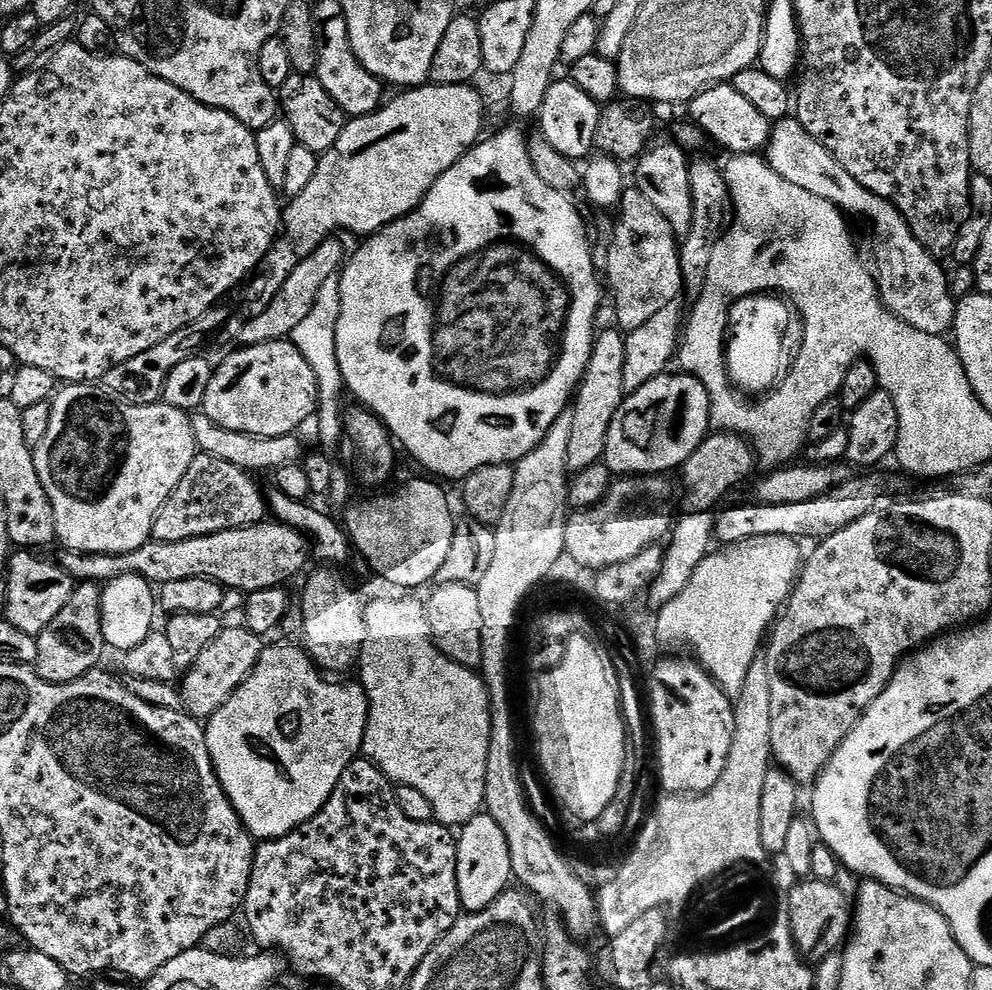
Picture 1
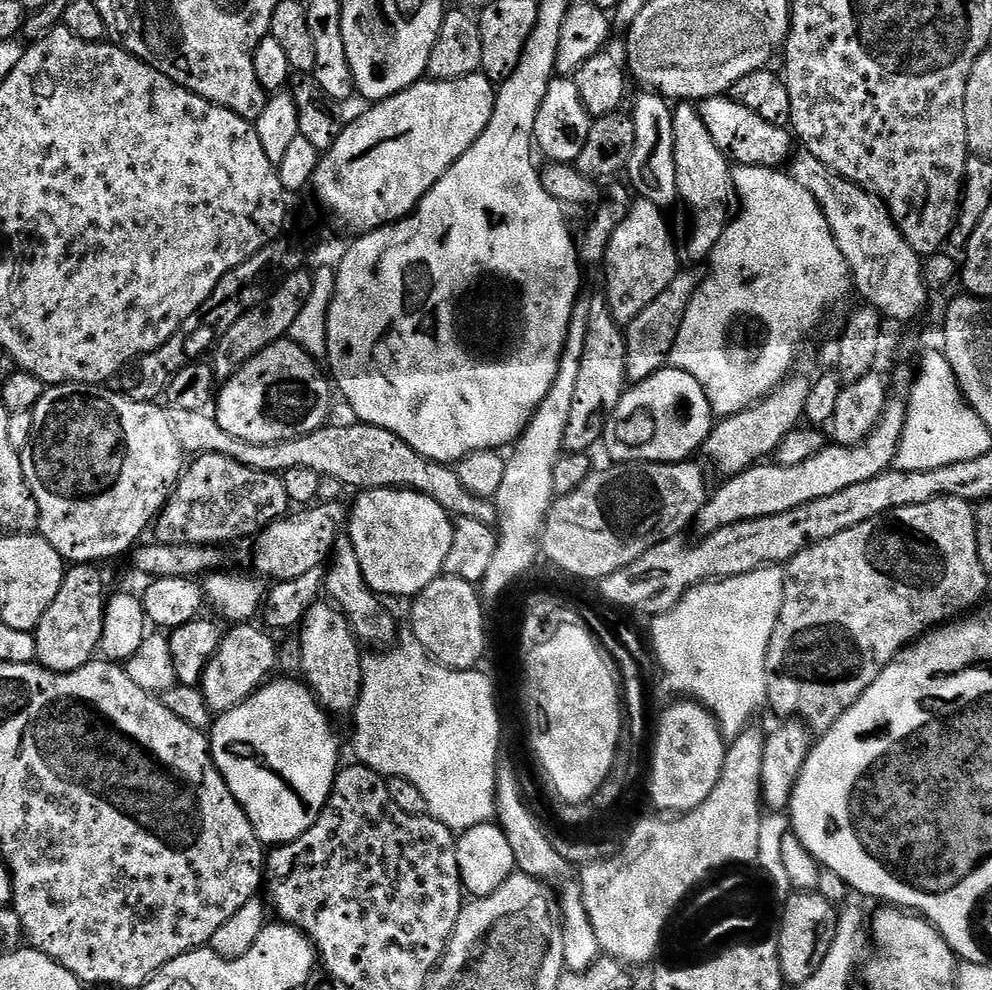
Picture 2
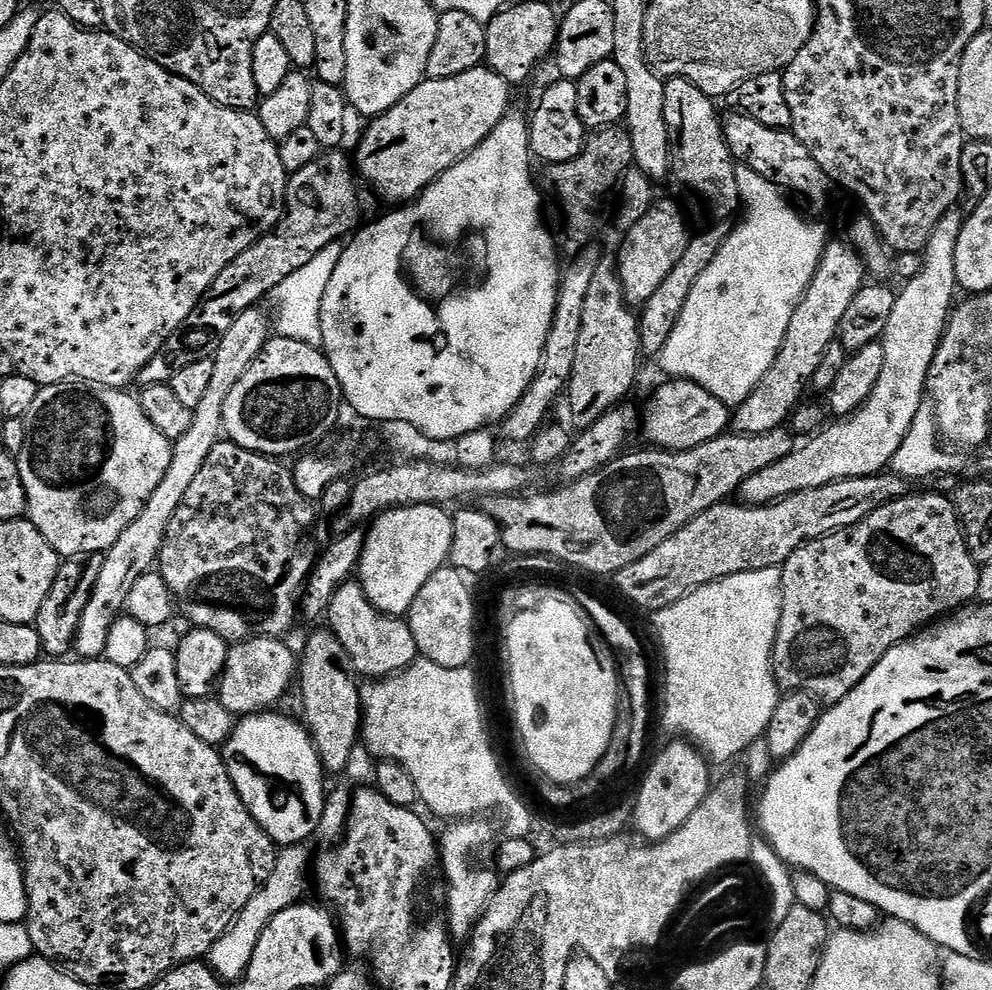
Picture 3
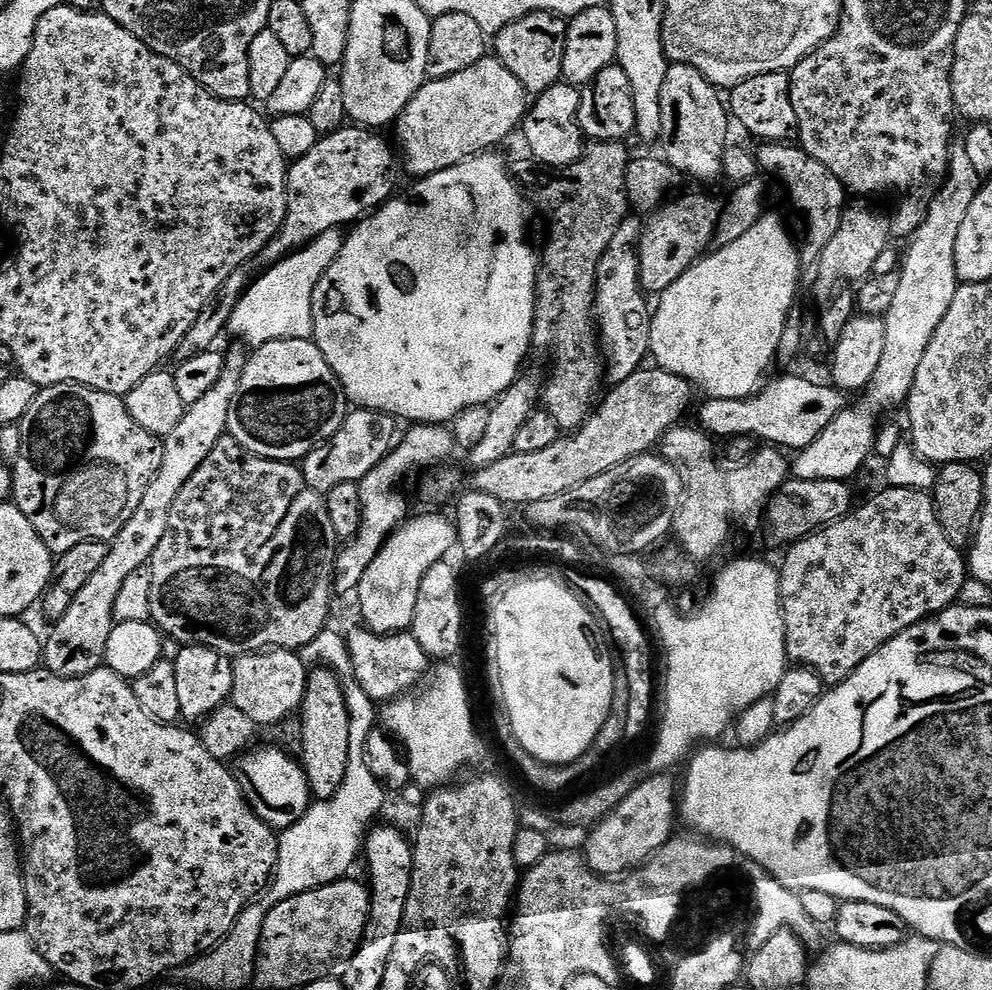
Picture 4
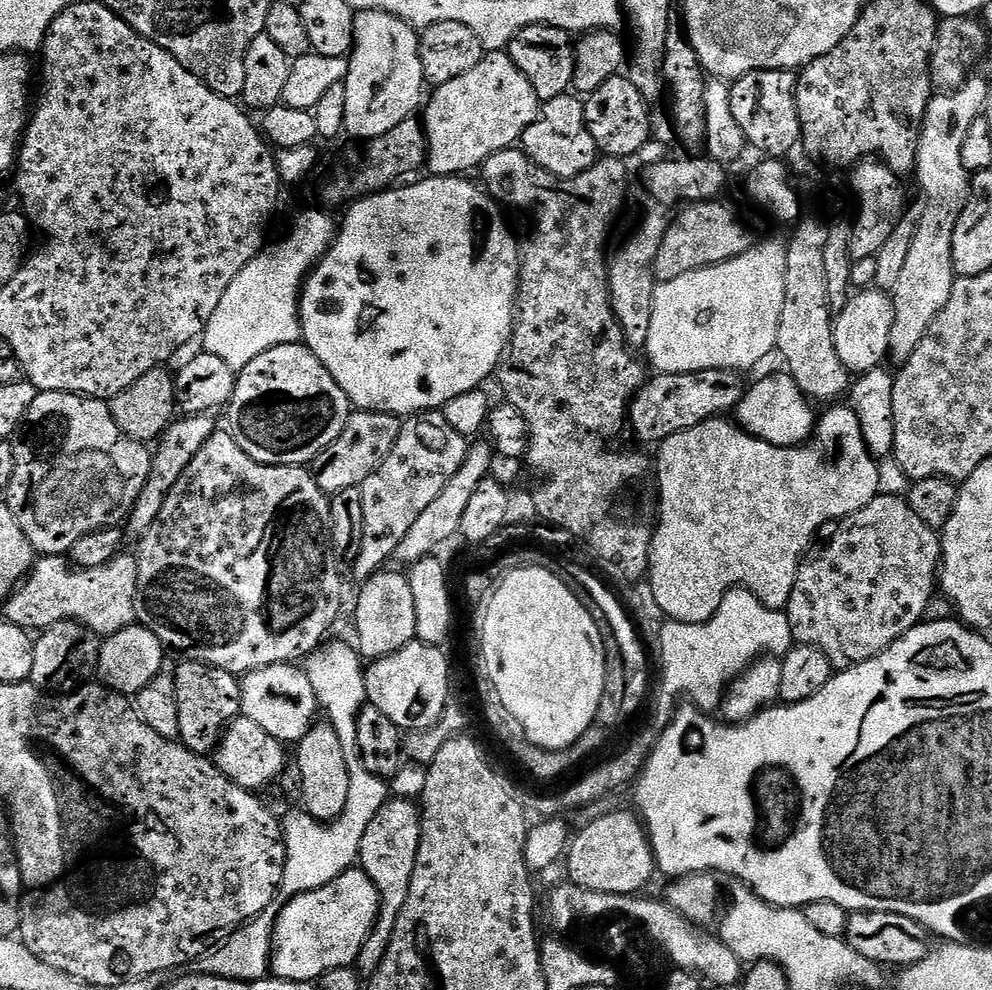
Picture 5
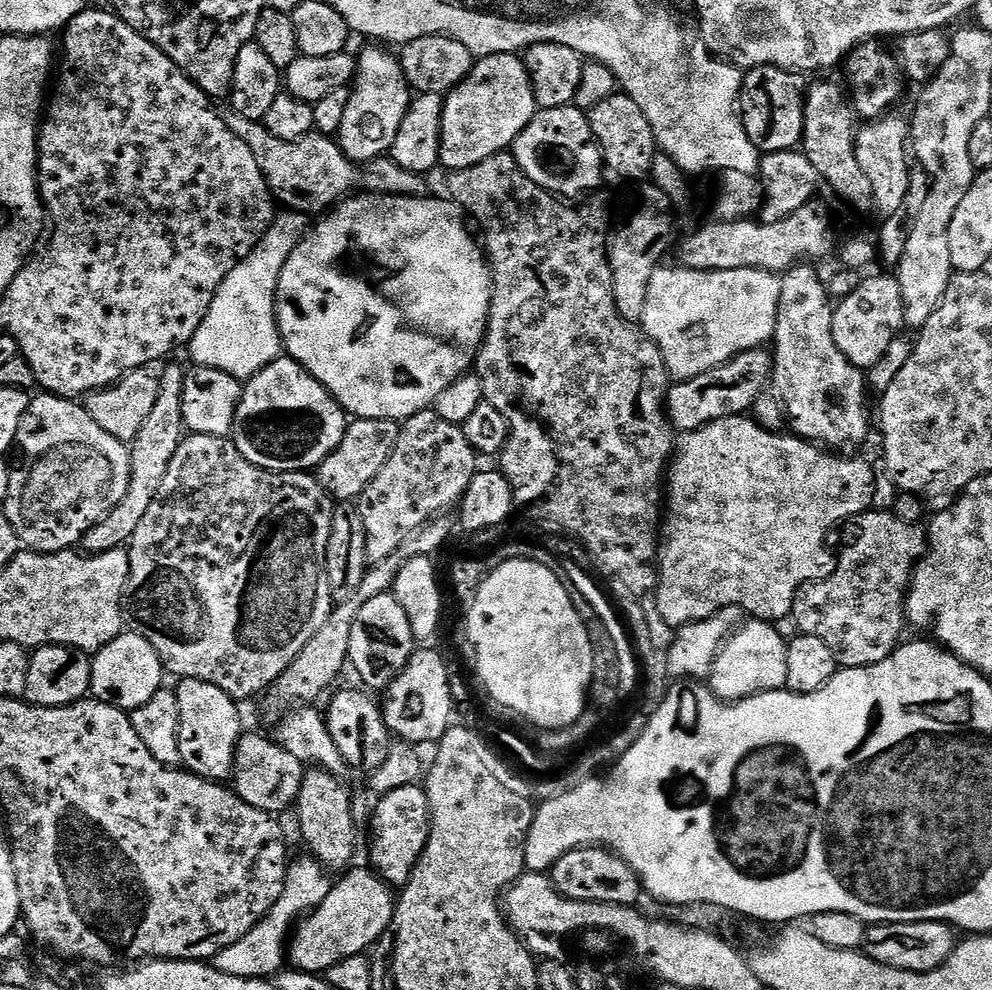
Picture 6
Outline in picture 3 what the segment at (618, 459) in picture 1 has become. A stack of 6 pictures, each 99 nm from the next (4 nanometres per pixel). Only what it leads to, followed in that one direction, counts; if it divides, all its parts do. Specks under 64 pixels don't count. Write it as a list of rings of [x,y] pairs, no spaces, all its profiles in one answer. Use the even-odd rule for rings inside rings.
[[[669,379],[668,384],[664,384],[652,396],[652,401],[648,404],[648,409],[642,412],[642,436],[649,440],[651,447],[665,452],[684,452],[694,446],[702,446],[710,442],[715,436],[725,435],[730,424],[729,405],[723,404],[714,394],[710,394],[702,386],[698,386],[689,380]]]

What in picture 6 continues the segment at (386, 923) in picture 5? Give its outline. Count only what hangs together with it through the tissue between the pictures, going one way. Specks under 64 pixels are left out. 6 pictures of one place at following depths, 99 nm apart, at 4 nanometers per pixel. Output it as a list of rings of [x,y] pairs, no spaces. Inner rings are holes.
[[[419,783],[402,786],[381,795],[370,812],[372,820],[372,845],[368,848],[371,867],[389,886],[408,883],[414,866],[420,861],[432,825],[432,807],[428,793]]]

